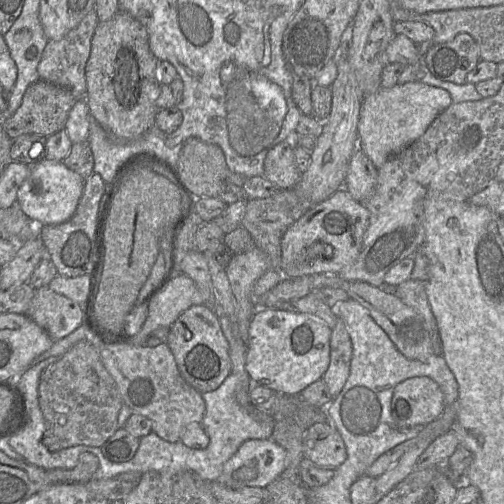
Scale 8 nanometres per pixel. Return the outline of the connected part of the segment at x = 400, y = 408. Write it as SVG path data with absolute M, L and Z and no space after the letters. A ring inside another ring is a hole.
M411 377L398 383L390 404L391 416L401 427L427 425L444 411L444 395L429 377Z

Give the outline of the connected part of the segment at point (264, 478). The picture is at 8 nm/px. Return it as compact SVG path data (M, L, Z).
M272 438L248 440L225 462L216 481L230 488L265 488L285 467L286 451Z

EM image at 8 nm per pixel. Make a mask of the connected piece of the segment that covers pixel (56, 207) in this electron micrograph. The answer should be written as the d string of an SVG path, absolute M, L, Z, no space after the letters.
M46 158L30 167L29 176L17 192L16 203L37 225L53 225L68 221L75 213L82 196L85 180L62 161Z

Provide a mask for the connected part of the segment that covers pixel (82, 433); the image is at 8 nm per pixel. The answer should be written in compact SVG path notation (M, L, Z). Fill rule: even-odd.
M90 339L74 345L42 372L39 405L45 421L42 442L50 451L59 451L77 445L100 448L118 430L118 414L124 403Z

